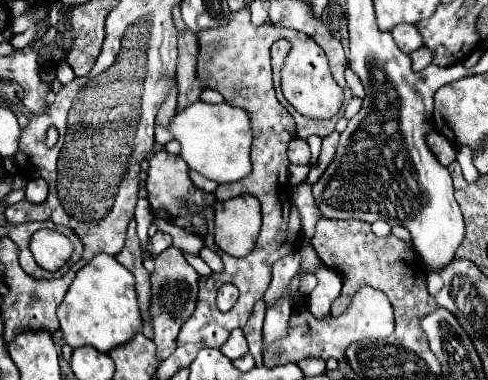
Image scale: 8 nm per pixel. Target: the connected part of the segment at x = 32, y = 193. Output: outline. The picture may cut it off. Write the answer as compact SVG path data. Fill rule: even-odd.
M31 179L25 187L25 199L31 203L43 203L47 199L47 183L45 179Z

